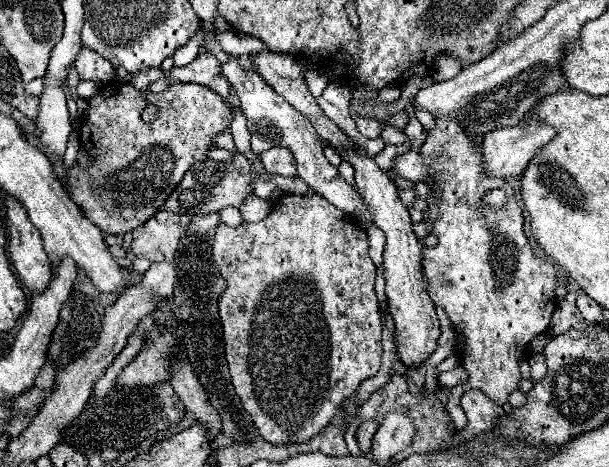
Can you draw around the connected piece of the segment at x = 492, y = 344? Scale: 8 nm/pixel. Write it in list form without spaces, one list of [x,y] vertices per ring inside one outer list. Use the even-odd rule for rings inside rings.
[[[437,118],[435,128],[427,132],[427,140],[421,148],[423,160],[429,166],[429,172],[433,174],[433,182],[437,184],[437,218],[431,224],[431,232],[437,236],[439,244],[433,248],[425,248],[423,254],[423,268],[425,276],[429,280],[429,296],[433,304],[439,304],[445,308],[449,320],[453,322],[457,330],[457,348],[459,348],[459,362],[467,370],[469,378],[467,382],[451,388],[447,410],[455,426],[465,428],[467,416],[461,408],[461,396],[465,390],[477,388],[485,390],[487,396],[495,400],[495,404],[507,404],[509,394],[513,390],[519,390],[519,384],[523,380],[519,372],[519,362],[527,356],[527,344],[541,332],[547,330],[551,322],[551,314],[555,310],[555,288],[557,288],[557,272],[551,262],[545,258],[537,258],[533,248],[529,246],[529,240],[523,230],[523,212],[515,202],[515,192],[507,180],[501,180],[497,176],[489,176],[483,168],[481,154],[473,148],[473,138],[469,138],[461,126],[455,120],[449,118]],[[501,188],[507,194],[507,204],[497,210],[485,210],[481,206],[481,196],[491,190]]]

